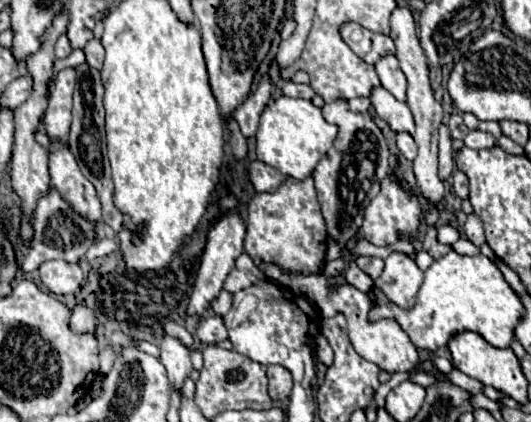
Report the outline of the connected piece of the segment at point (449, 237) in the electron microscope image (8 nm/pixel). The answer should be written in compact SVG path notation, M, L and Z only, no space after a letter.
M450 225L442 226L437 231L437 239L443 244L453 244L460 239L458 229Z

